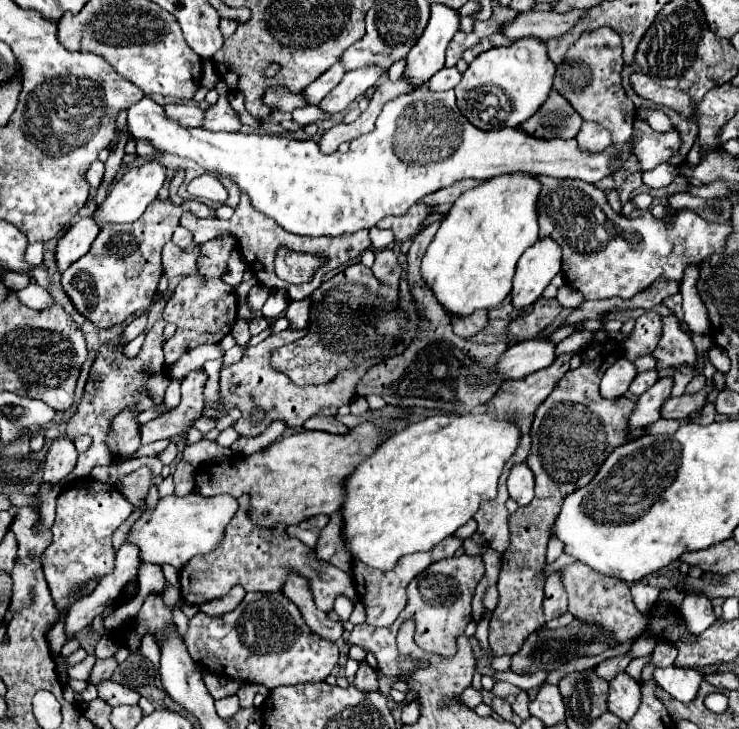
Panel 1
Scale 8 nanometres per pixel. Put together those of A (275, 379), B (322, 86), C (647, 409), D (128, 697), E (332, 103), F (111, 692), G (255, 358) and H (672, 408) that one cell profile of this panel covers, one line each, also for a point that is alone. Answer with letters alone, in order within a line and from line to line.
A G
B
C
D F
E
H

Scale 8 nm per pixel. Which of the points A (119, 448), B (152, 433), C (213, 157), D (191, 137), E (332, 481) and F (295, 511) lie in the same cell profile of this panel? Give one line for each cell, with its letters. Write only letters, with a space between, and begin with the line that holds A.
A
B
C D
E F

